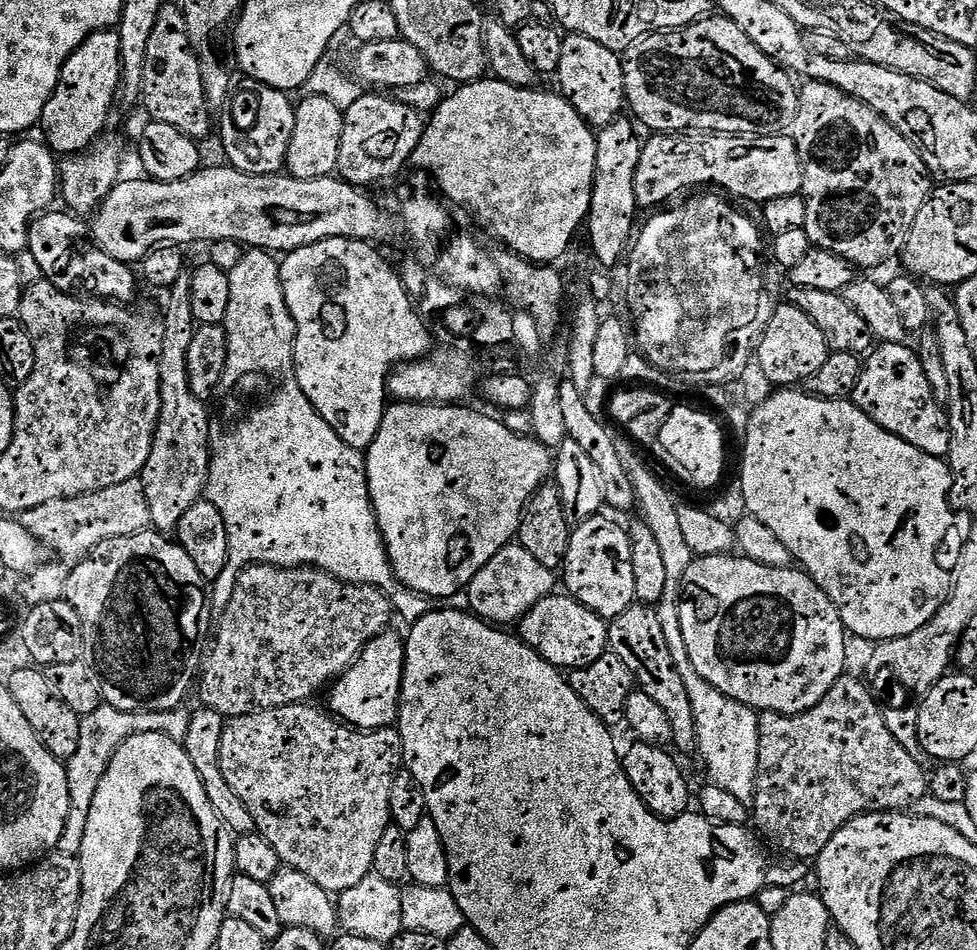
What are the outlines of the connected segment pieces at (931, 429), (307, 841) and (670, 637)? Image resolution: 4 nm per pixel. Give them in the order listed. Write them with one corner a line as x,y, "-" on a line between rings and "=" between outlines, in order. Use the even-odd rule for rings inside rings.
881,343
873,347
863,361
858,386
852,391
850,399
871,420
878,422
878,426
910,442
910,446
931,456
947,457
952,445
952,429
948,427
945,405
932,388
919,355
908,347
907,343
=
311,703
287,704
285,708
266,708
252,712
249,716
237,716
225,727
224,737
220,743
220,765
226,782
242,798
242,802
250,810
256,828
270,846
280,856
287,867
296,868
302,874
308,875
318,886
337,893
346,892
358,886
373,871
374,854
378,850
378,842
382,842
382,834
392,824
392,811
390,810
390,790
394,778
401,771
404,758
404,743
399,731
395,727
378,728
375,730
357,730
337,722
327,711
319,712
311,708
=
648,470
636,476
634,474
632,480
636,485
636,497
640,510
643,510
645,514
643,516
645,523
648,523
651,533
657,539
662,560
666,565
666,590
656,609
667,645
670,646
671,656
674,658
676,666
682,668
687,665
688,650
681,628
680,601
683,595
686,570
691,566
694,557
688,544
686,544
686,538
684,538
674,503
672,504
667,492
662,489
659,480
654,478

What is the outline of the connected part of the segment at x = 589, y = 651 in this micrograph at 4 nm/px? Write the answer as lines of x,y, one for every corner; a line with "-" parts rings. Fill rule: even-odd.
553,594
542,598
538,606
531,608
518,622
519,639
532,647
544,660
550,661
561,670
588,668
598,658
609,651
608,642
609,621
590,611
585,604
577,602
567,594

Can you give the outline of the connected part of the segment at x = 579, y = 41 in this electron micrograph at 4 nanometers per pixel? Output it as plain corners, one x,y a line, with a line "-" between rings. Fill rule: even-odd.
575,34
564,36
562,46
562,62
554,74
560,79
559,95
578,110
578,114
593,129
599,130
607,124
621,119
625,111
626,86
624,85
624,62
617,53
612,52
602,42
594,42
594,38
586,38

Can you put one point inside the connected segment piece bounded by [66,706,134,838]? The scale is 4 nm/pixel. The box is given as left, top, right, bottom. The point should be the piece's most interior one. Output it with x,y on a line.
101,734

